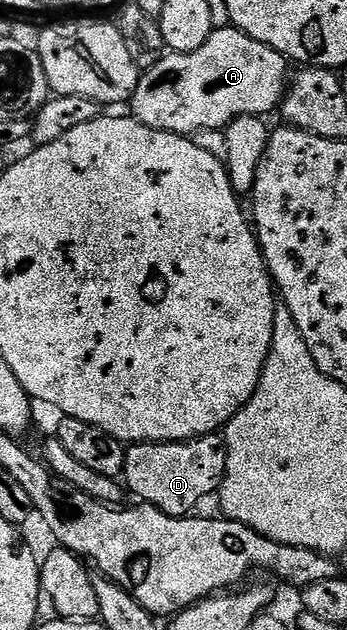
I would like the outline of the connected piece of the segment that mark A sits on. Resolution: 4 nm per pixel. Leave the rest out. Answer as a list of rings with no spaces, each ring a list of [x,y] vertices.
[[[234,27],[212,29],[209,39],[188,53],[168,52],[151,69],[142,70],[135,93],[129,102],[130,116],[157,131],[193,135],[202,129],[226,130],[233,119],[253,115],[266,118],[280,108],[289,88],[289,62],[286,57]]]

